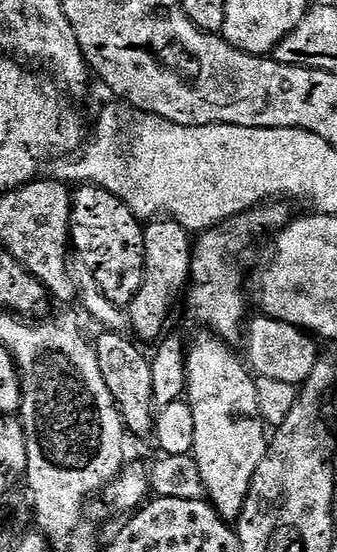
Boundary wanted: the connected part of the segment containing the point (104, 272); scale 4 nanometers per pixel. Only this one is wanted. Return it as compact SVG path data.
M81 183L72 190L73 215L69 229L71 232L71 245L81 256L84 268L95 279L97 289L111 303L128 307L135 299L139 287L145 278L145 230L142 222L124 200L120 201L117 193L107 191L101 185Z

